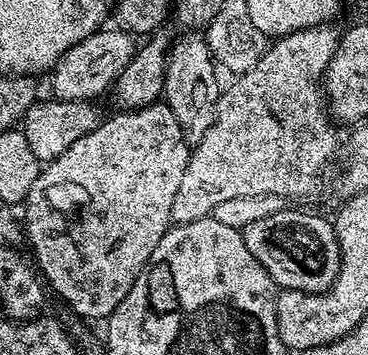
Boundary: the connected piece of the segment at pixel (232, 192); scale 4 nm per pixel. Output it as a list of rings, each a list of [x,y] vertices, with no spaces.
[[[332,23],[319,24],[316,28],[304,28],[299,32],[292,32],[287,36],[274,39],[272,43],[266,47],[261,60],[251,70],[240,73],[236,77],[237,80],[233,85],[226,87],[221,93],[217,109],[215,110],[215,122],[211,126],[211,130],[207,130],[207,134],[203,134],[203,138],[198,144],[192,147],[187,162],[187,170],[183,170],[183,178],[179,182],[179,190],[175,193],[175,202],[171,202],[171,214],[173,215],[172,223],[174,225],[187,224],[201,220],[205,216],[212,216],[215,206],[219,206],[219,202],[228,202],[231,198],[247,198],[248,196],[279,196],[289,202],[297,202],[293,200],[301,200],[304,196],[309,196],[317,188],[317,183],[321,180],[321,171],[329,164],[329,159],[333,155],[338,155],[339,144],[337,148],[337,132],[334,121],[329,115],[327,107],[327,92],[323,87],[323,81],[326,79],[329,63],[335,54],[339,43],[338,29],[333,29]]]

